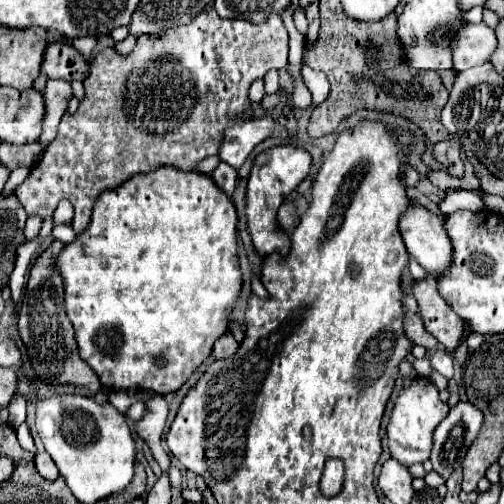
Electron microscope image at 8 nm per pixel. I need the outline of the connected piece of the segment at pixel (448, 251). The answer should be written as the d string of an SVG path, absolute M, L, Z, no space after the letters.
M414 204L398 222L408 254L430 274L440 274L452 264L452 244L444 222L434 212Z

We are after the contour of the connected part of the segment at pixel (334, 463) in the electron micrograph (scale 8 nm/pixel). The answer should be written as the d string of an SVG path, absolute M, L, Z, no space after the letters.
M328 460L326 462L326 470L324 470L324 478L320 482L324 496L334 496L338 494L340 486L342 486L342 460Z

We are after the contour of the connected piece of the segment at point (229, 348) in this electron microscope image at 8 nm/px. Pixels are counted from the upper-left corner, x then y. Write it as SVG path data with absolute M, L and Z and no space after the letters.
M228 330L226 334L222 334L222 336L216 340L212 358L214 358L214 360L220 360L220 358L230 358L230 356L236 352L236 348L238 348L238 342L234 340L234 334Z

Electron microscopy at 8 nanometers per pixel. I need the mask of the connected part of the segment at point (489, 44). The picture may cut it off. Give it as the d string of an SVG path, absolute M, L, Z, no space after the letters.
M484 22L480 24L462 24L450 38L454 70L466 70L488 62L492 52L496 50L496 36L494 30L488 28Z

